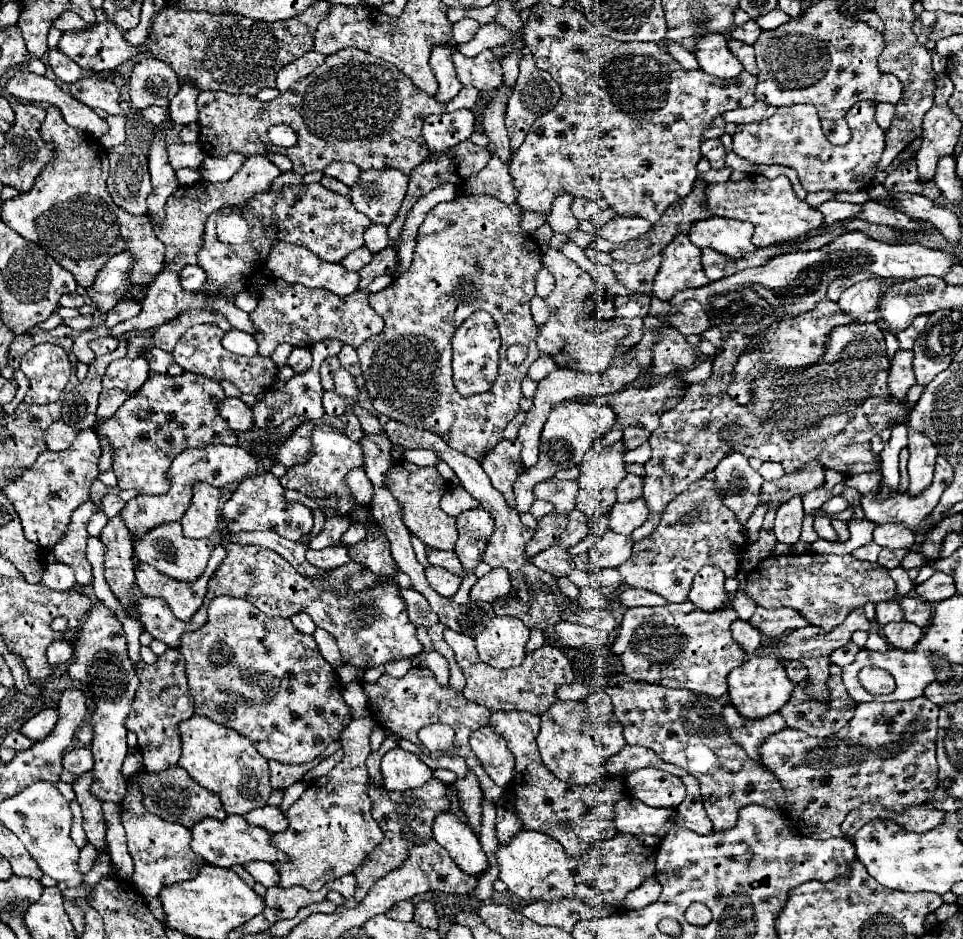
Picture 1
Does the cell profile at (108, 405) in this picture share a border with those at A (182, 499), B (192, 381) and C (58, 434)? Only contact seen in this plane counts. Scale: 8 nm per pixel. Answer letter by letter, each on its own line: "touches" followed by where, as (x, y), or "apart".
A: apart
B: touches (114, 414)
C: apart

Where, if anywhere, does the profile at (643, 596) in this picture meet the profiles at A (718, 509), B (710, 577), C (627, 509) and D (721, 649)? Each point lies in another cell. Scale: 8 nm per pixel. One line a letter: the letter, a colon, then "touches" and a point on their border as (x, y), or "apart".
A: touches (649, 590)
B: apart
C: apart
D: touches (647, 606)

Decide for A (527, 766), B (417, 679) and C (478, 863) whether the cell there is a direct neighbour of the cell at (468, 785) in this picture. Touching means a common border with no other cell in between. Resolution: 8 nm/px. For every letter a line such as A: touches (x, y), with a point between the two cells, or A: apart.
A: apart
B: touches (478, 781)
C: touches (472, 829)

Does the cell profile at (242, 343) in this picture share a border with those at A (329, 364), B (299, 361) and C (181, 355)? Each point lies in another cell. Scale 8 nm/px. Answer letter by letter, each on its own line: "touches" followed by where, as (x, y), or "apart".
A: apart
B: apart
C: touches (232, 351)

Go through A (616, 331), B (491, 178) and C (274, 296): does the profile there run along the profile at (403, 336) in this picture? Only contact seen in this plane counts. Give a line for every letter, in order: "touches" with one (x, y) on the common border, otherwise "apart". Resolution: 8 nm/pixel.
A: touches (535, 342)
B: touches (488, 195)
C: touches (377, 314)

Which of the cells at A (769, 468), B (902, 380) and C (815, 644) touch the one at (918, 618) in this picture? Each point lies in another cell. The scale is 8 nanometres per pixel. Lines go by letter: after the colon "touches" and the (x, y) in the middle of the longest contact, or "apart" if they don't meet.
A: apart
B: apart
C: apart

